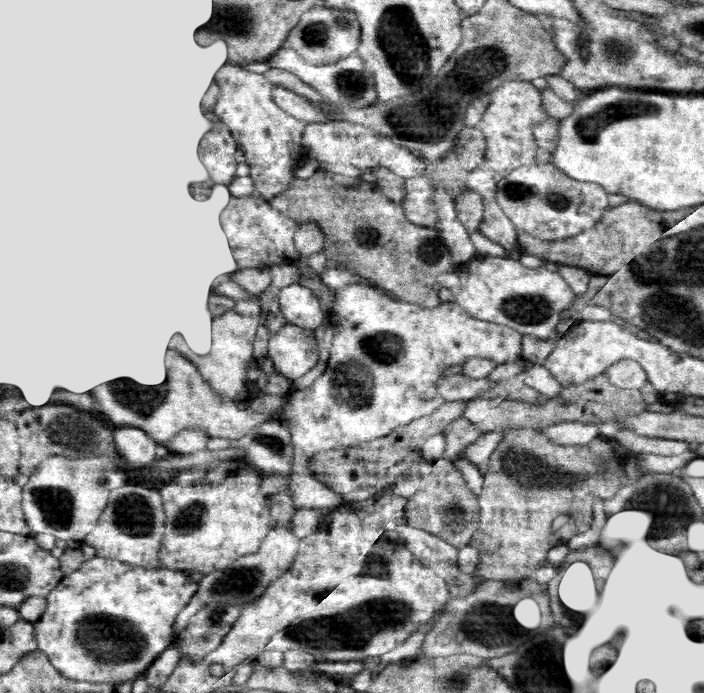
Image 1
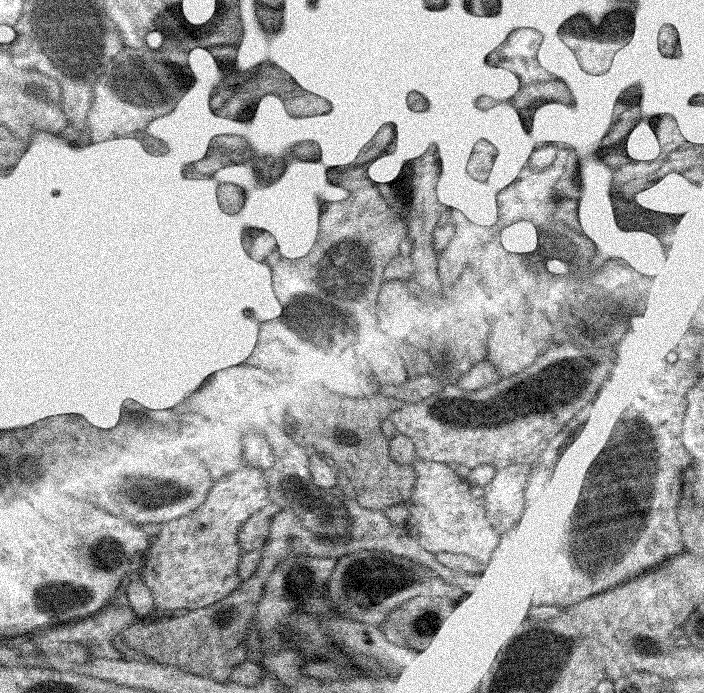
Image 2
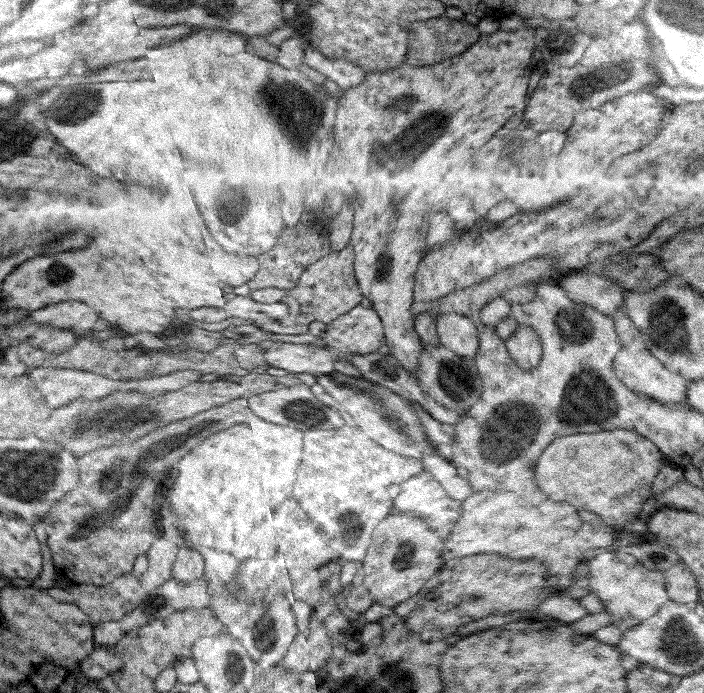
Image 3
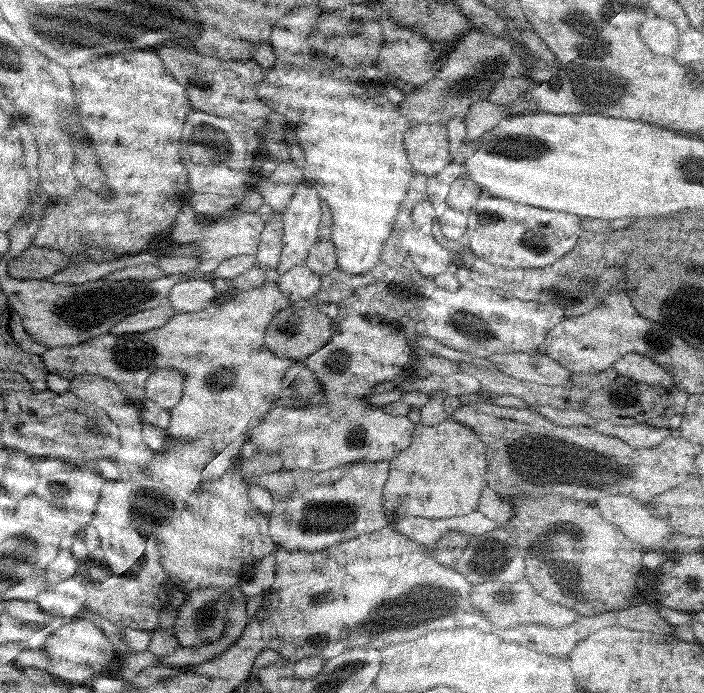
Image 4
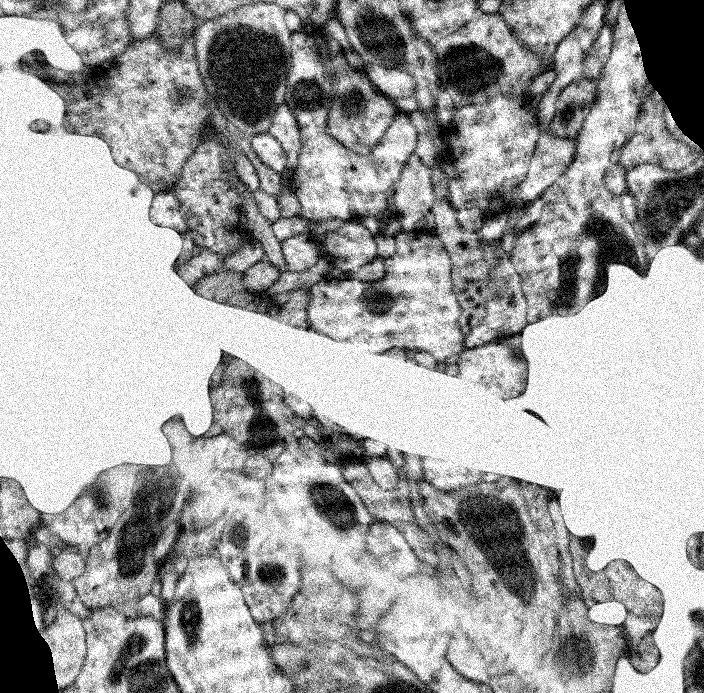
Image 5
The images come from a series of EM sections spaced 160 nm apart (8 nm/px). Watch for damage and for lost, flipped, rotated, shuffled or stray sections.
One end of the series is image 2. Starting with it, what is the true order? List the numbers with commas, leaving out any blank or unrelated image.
2, 1, 5, 4, 3

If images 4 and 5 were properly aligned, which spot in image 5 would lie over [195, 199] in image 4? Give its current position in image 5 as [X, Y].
[174, 187]

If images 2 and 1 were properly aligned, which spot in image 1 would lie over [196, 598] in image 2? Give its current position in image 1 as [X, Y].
[513, 88]

